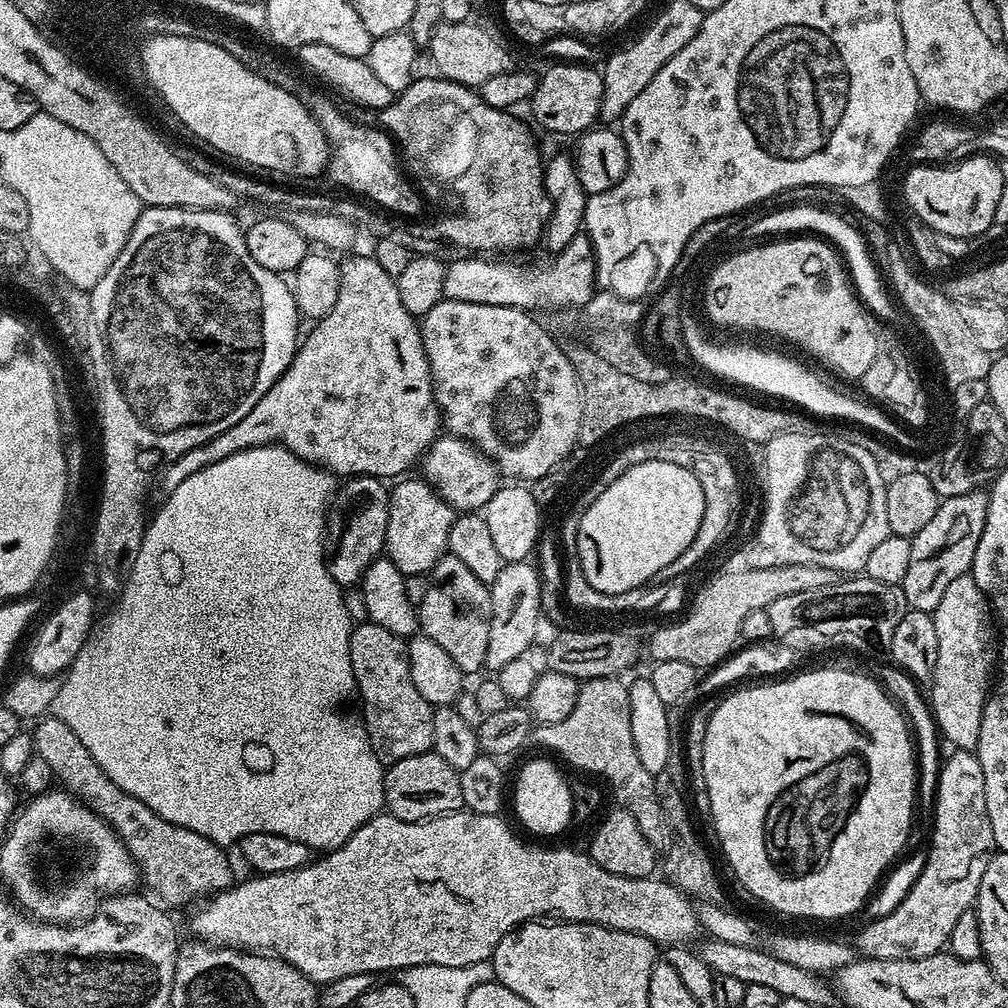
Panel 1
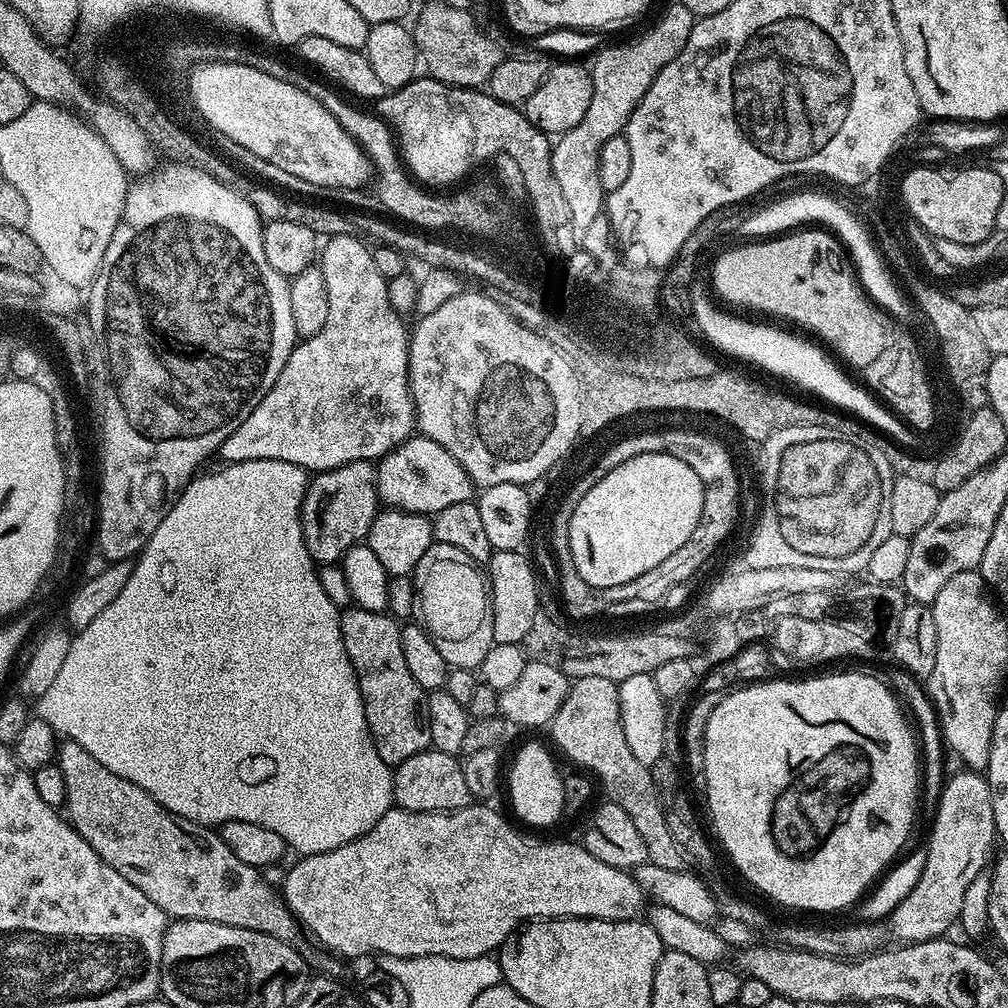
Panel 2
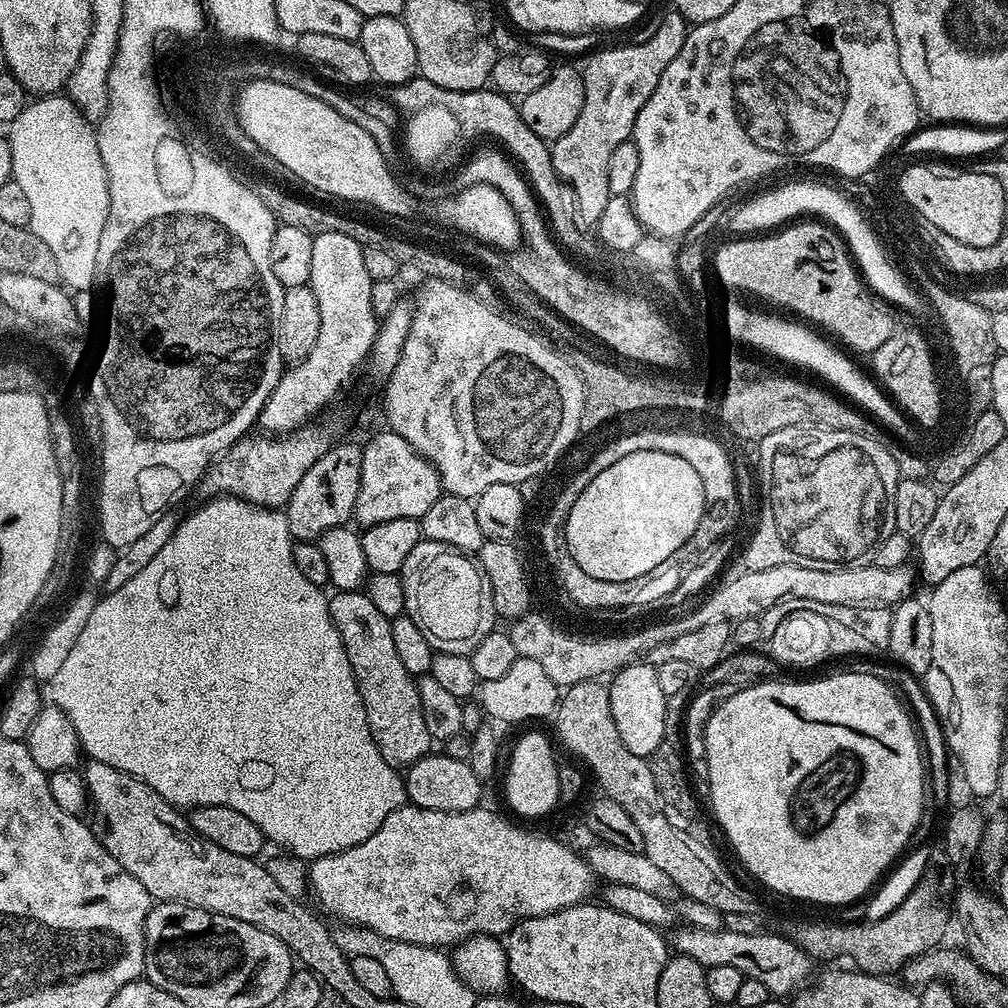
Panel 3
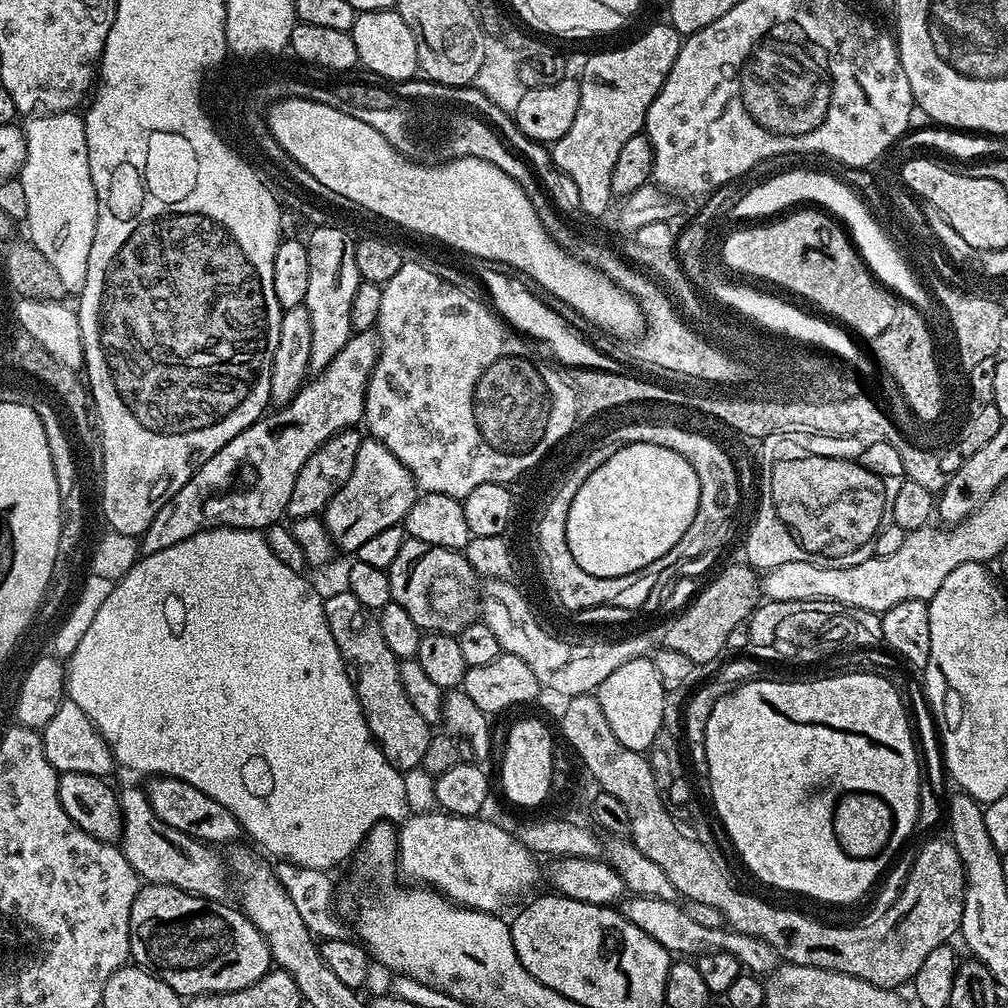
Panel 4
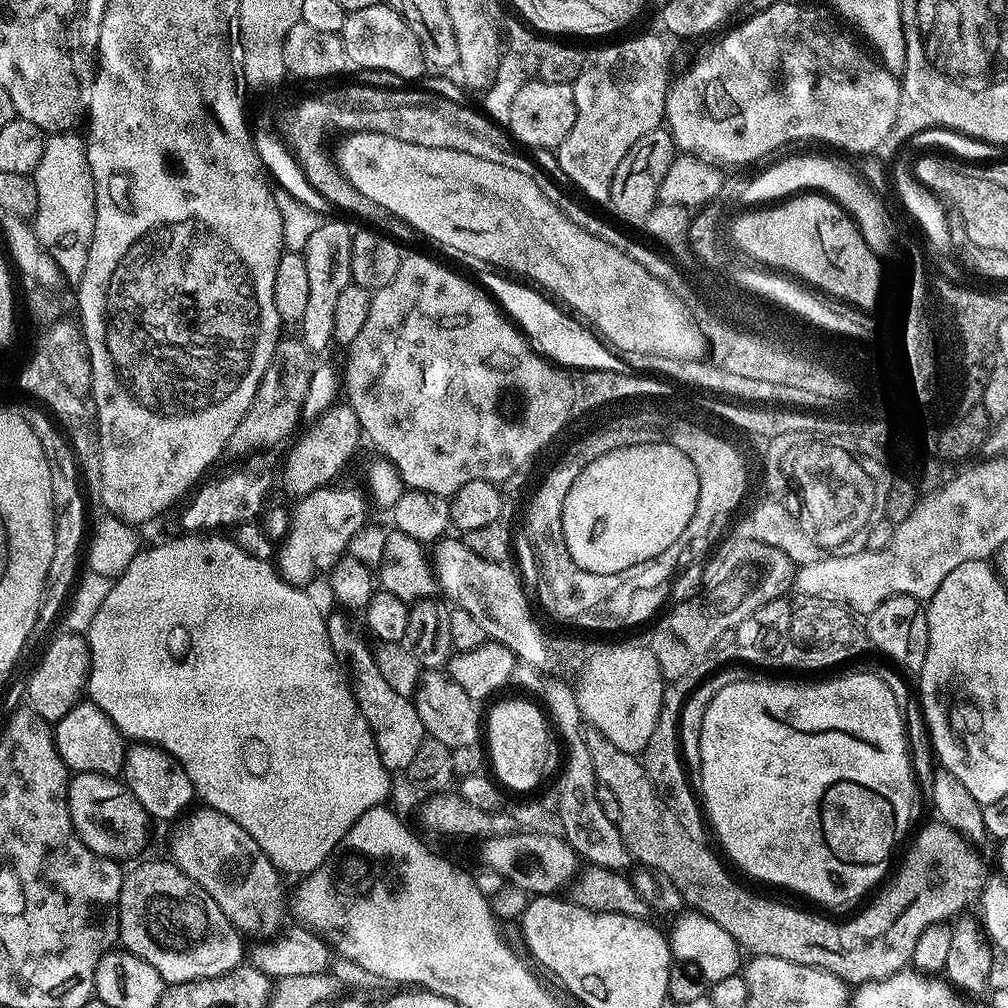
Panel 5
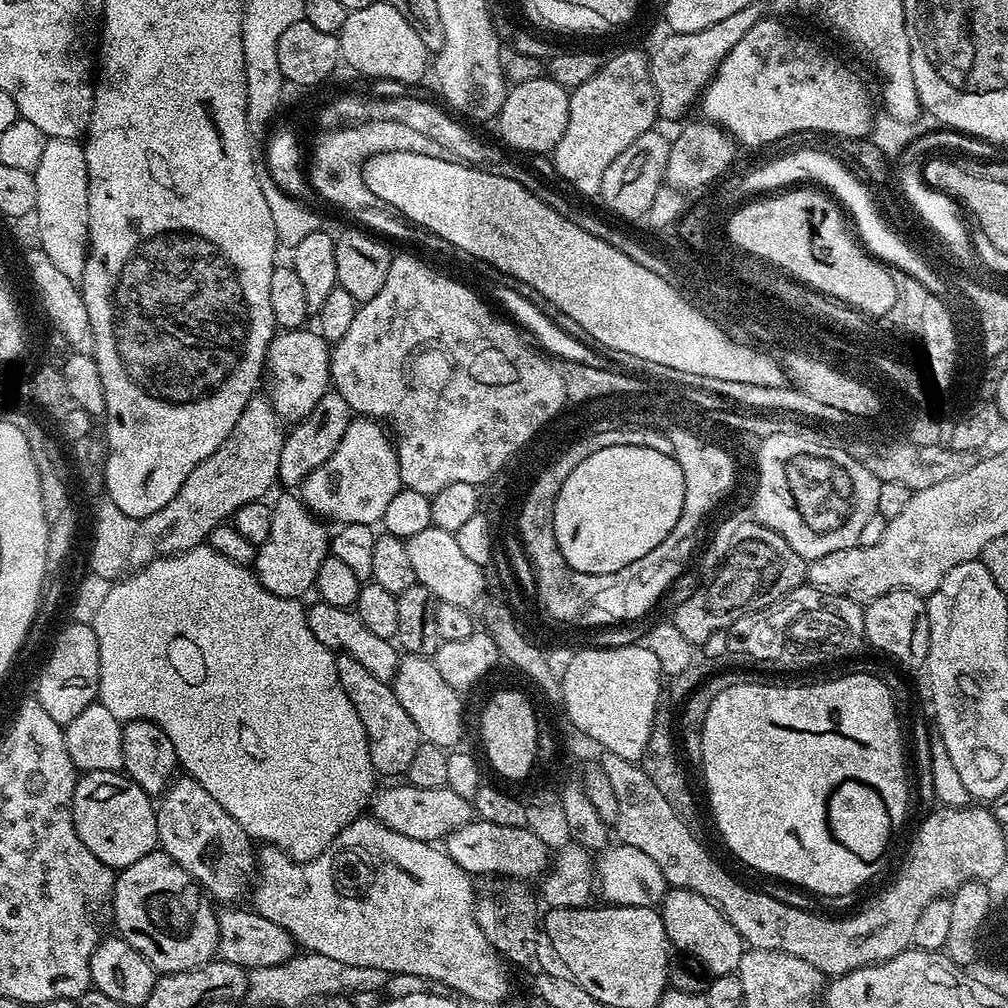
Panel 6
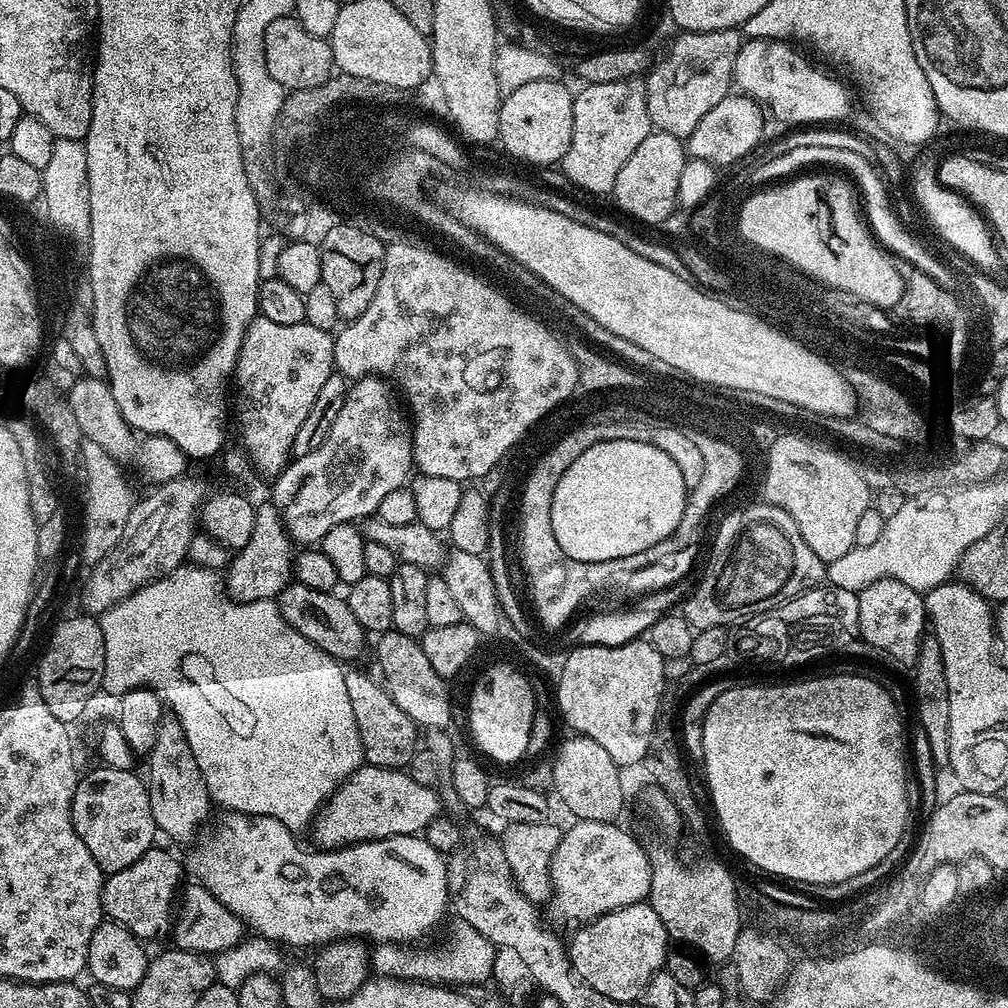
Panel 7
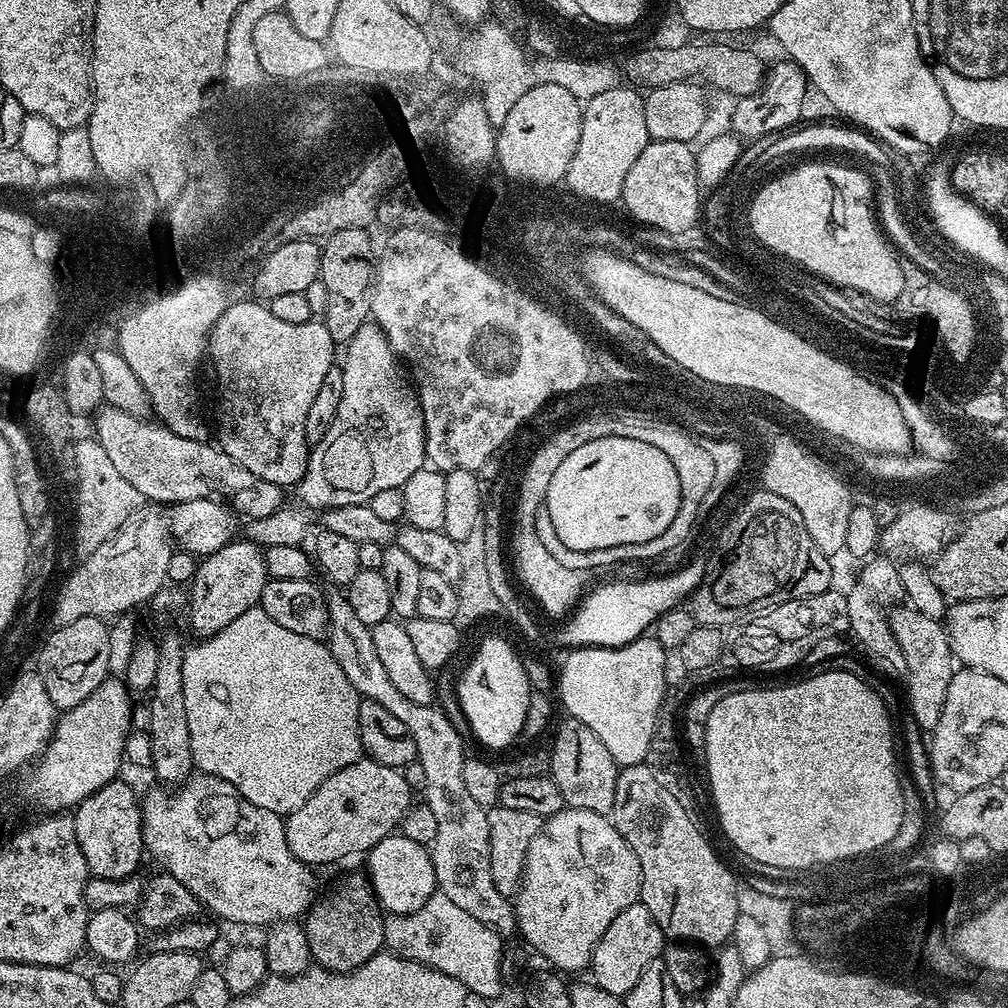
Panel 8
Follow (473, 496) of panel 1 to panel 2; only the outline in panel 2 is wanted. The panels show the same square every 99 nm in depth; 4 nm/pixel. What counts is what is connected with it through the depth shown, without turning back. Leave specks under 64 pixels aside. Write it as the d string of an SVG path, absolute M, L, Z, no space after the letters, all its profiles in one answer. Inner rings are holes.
M409 438L402 441L399 448L376 464L376 489L385 505L421 514L441 512L454 502L466 502L472 500L474 496L472 479L462 470L462 466L457 464L454 457L449 456L446 450L442 450L438 446L438 442L423 438Z

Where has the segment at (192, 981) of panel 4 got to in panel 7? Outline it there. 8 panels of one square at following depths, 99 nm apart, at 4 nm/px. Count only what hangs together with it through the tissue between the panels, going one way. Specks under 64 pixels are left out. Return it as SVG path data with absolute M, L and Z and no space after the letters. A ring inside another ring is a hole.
M153 846L146 850L146 854L142 854L142 858L138 858L138 862L130 862L130 866L126 866L126 870L118 870L111 873L104 881L104 889L102 890L102 906L104 907L104 915L109 920L113 920L116 924L126 926L126 930L130 930L136 935L141 942L149 942L148 940L156 940L168 928L168 919L174 916L174 901L178 896L180 884L180 864L167 852L164 848Z

